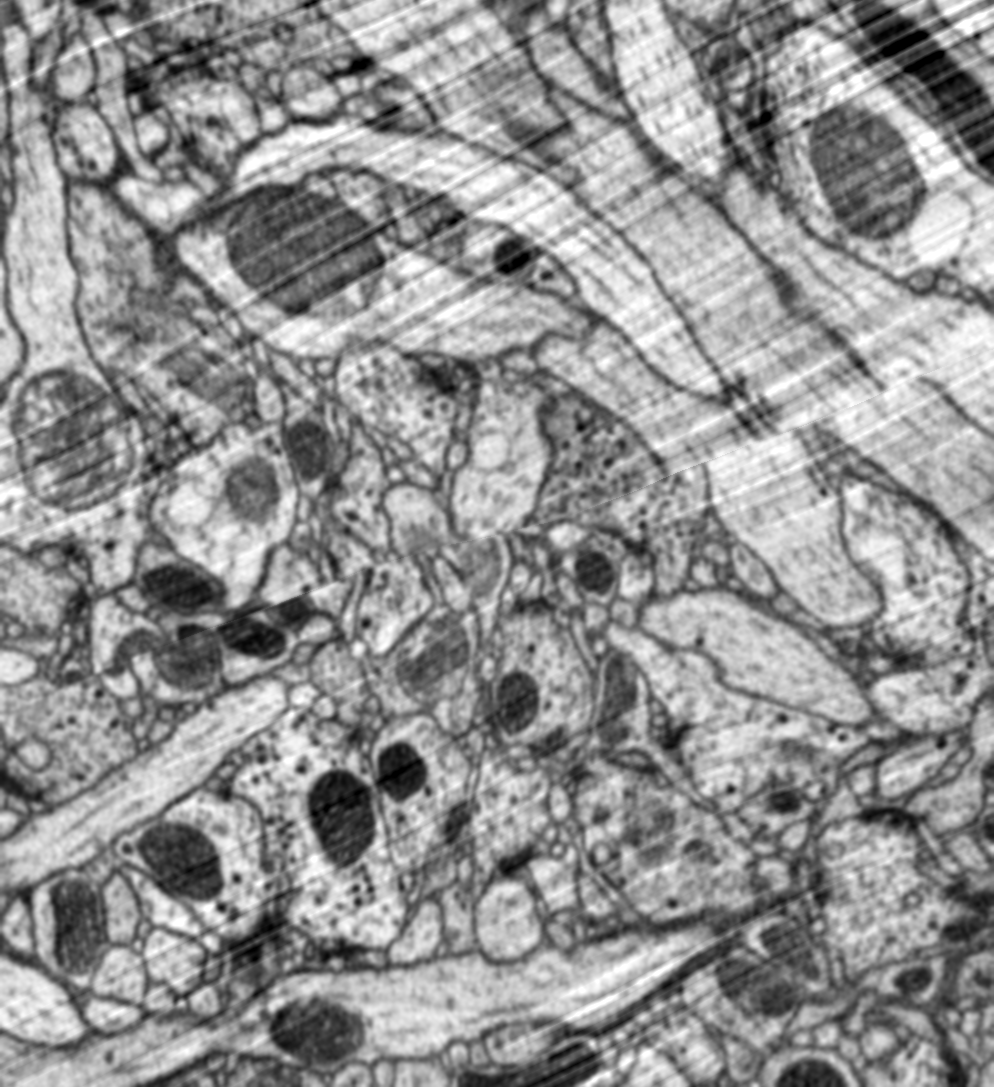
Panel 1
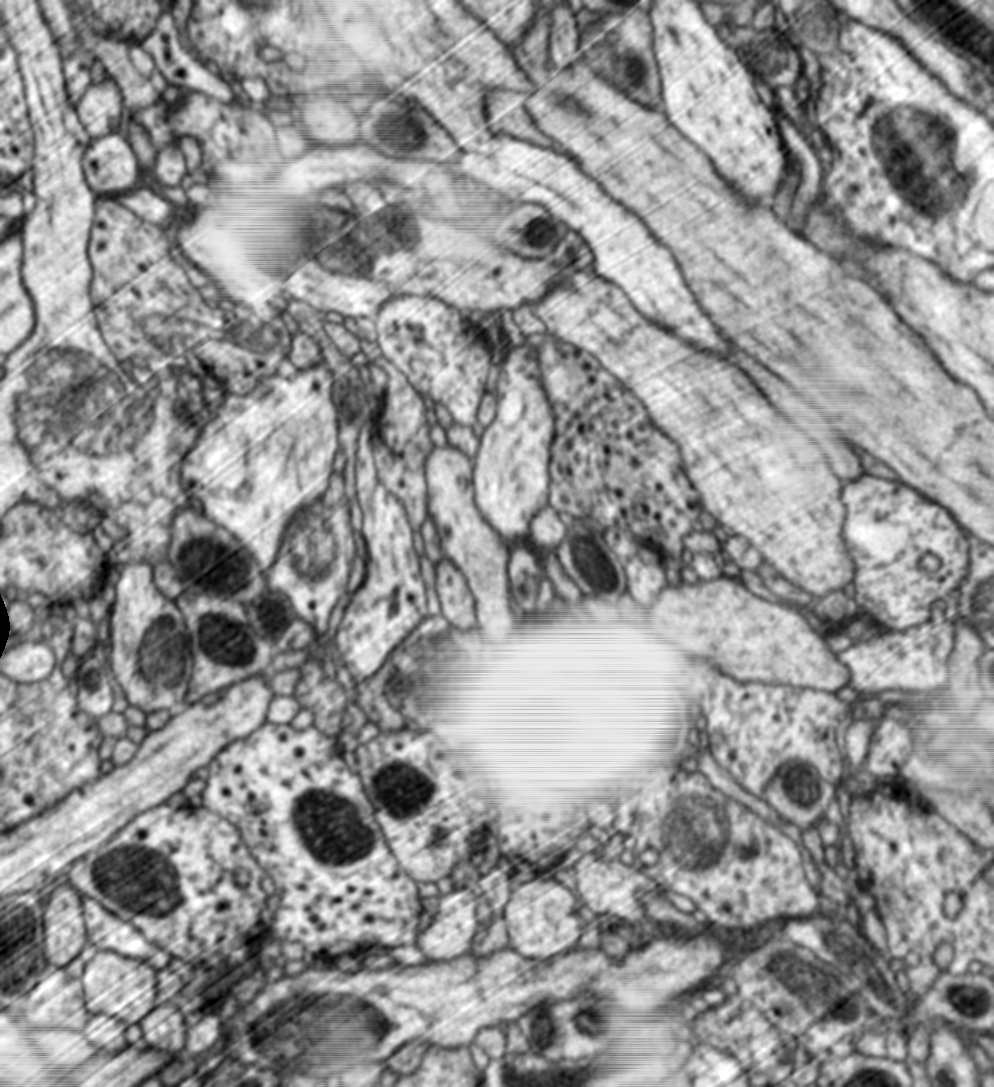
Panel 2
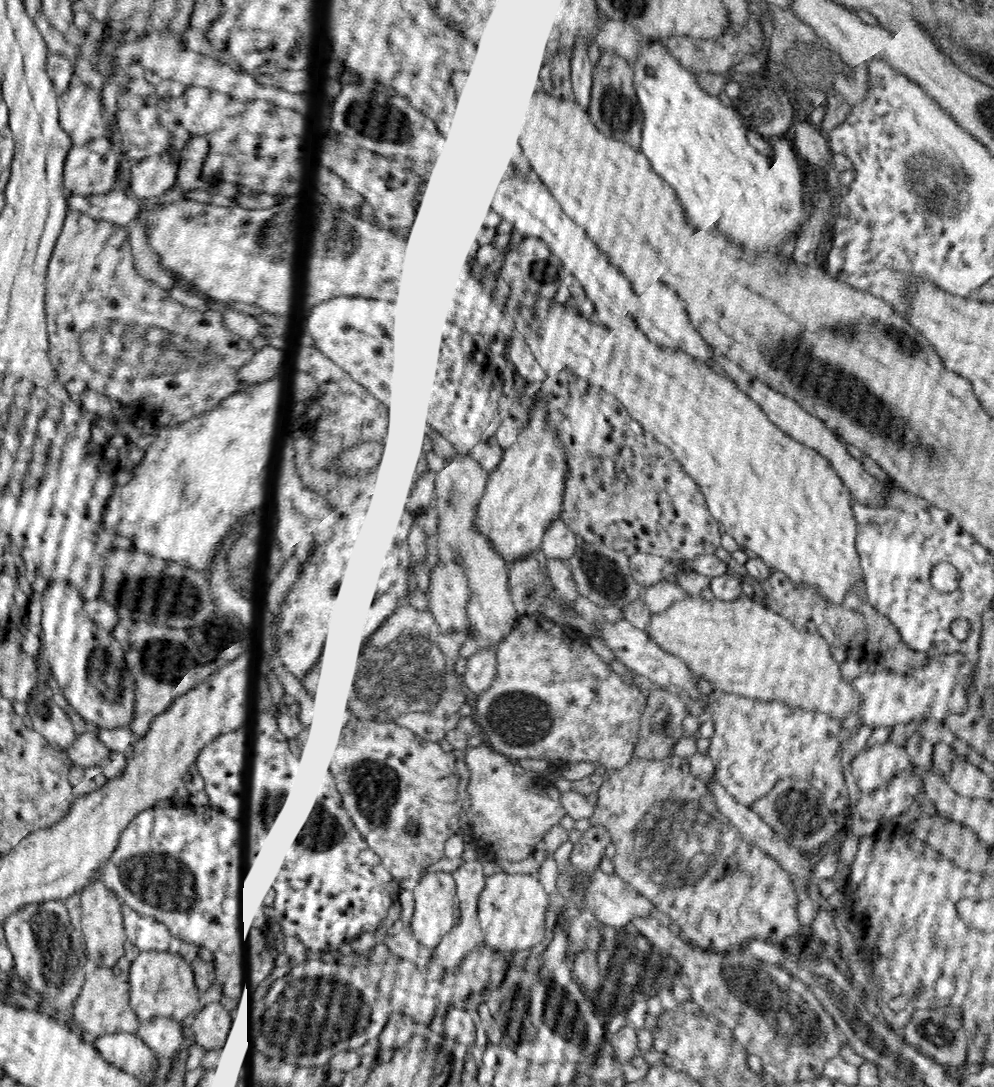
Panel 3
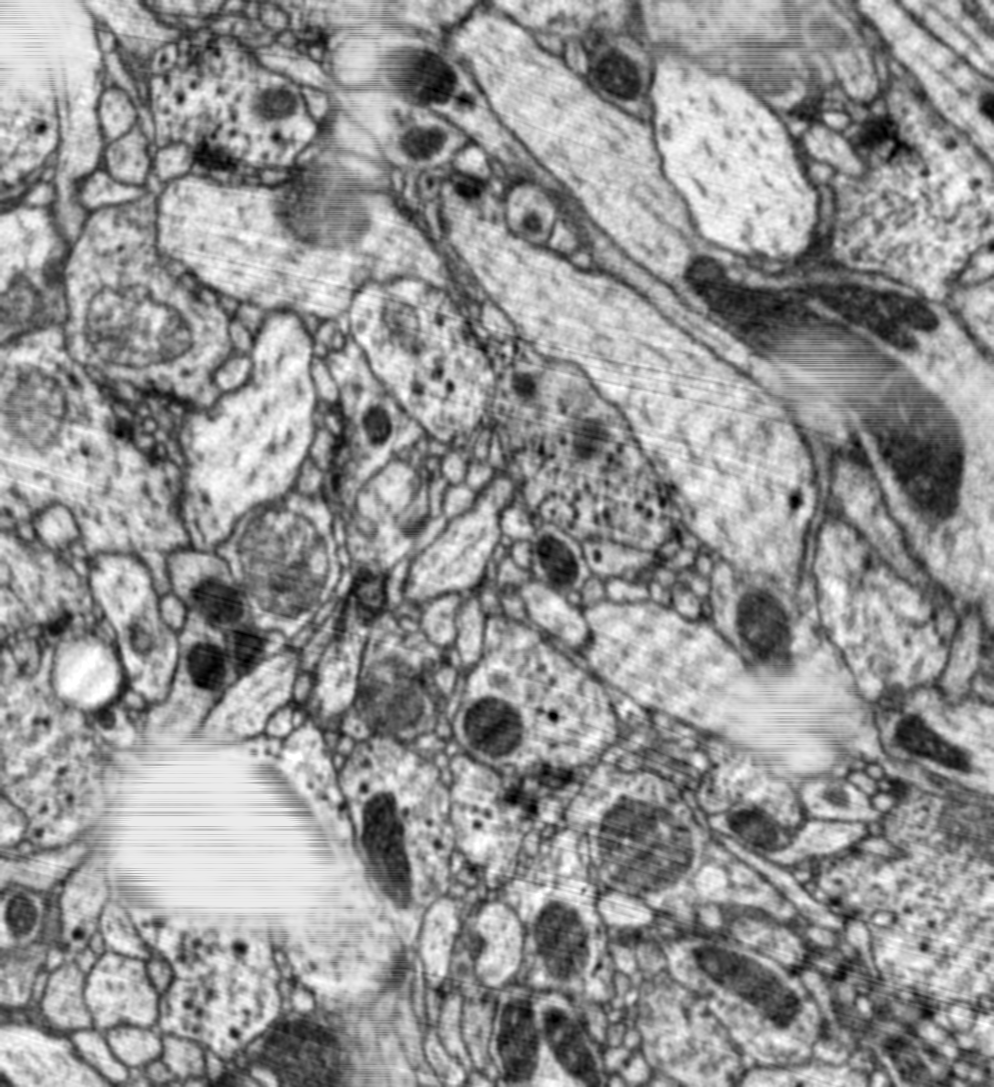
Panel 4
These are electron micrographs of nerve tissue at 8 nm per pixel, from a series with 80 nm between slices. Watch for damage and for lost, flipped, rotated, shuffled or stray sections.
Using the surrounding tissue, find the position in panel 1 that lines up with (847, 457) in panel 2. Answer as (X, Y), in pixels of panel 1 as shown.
(837, 462)

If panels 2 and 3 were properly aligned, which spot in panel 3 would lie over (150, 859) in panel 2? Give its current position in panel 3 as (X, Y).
(168, 860)

